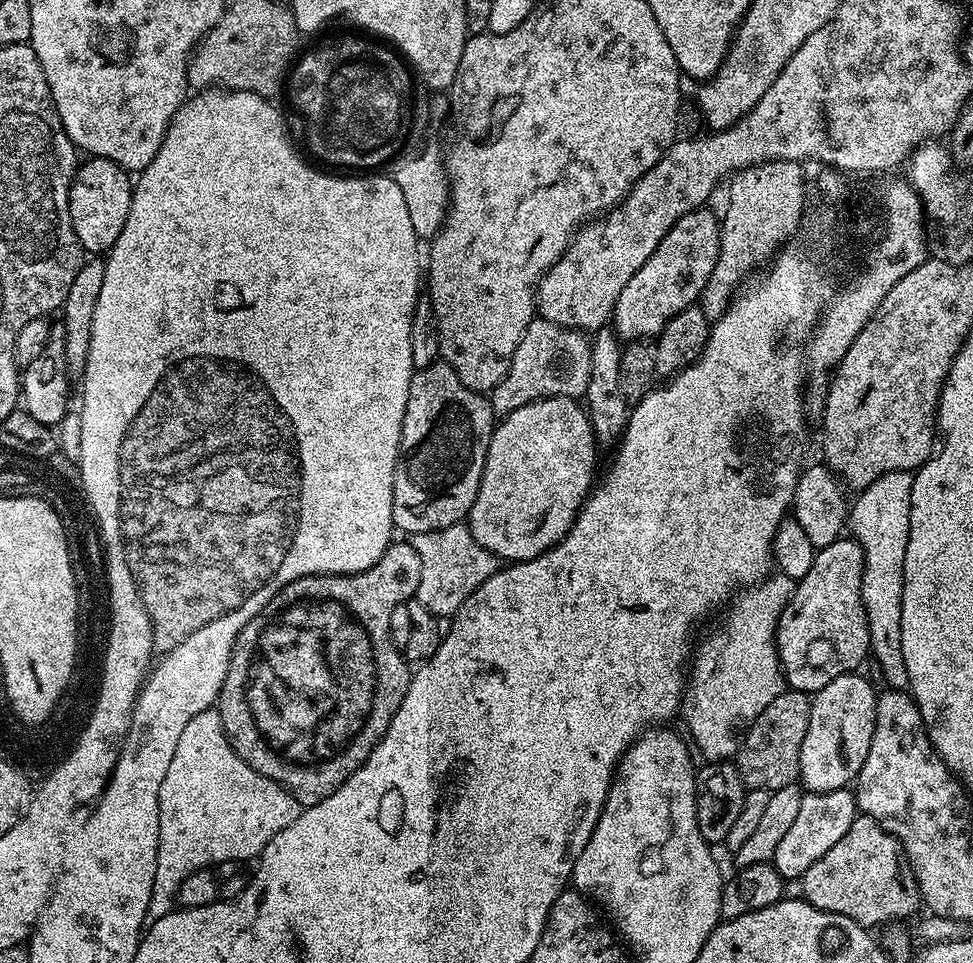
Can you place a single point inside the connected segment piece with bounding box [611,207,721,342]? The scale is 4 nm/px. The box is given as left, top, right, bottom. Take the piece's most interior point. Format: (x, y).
(673, 279)

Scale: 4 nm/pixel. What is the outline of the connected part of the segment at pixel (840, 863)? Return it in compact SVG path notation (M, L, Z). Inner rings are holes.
M857 814L842 839L806 870L803 884L803 899L818 910L842 914L869 930L875 929L875 924L887 925L892 922L887 920L895 917L912 916L922 904L902 842L863 814Z

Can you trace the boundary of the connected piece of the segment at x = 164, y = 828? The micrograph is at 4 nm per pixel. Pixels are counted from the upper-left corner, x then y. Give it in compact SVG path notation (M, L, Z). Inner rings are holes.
M215 707L202 710L202 714L194 714L178 738L174 758L170 758L166 778L162 778L162 786L158 790L158 866L154 870L148 920L157 920L173 911L179 887L188 875L199 868L211 869L226 859L248 862L251 856L252 859L259 857L270 838L274 838L278 830L286 830L286 826L290 826L301 811L302 805L283 786L258 774L254 766L250 766L234 751Z

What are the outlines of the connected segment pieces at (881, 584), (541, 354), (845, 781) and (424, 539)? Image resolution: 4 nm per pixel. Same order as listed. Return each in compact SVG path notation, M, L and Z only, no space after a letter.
M888 472L880 476L870 486L859 493L857 500L850 504L850 536L862 546L864 573L862 574L862 602L866 610L866 622L870 630L870 656L880 667L889 689L908 688L906 662L902 662L902 586L904 585L904 563L906 562L906 542L910 538L910 490L912 472Z
M534 318L514 350L510 370L490 393L492 411L497 417L509 416L518 406L526 406L535 400L543 400L549 394L563 394L573 398L583 397L590 382L589 337L575 328L560 328L554 322Z
M844 672L838 678L826 682L811 697L812 705L810 706L810 726L806 726L806 738L802 738L802 754L800 755L800 774L799 783L803 785L808 792L829 792L839 788L848 788L855 781L857 774L862 770L862 762L866 762L866 754L870 754L870 738L874 738L874 726L876 725L876 697L877 689L872 689L872 684L866 677L860 676L856 672Z
M464 522L433 532L417 532L410 542L422 562L422 582L418 582L414 599L437 618L455 616L466 598L470 598L470 594L474 594L474 590L478 590L486 578L498 571L498 557L474 542L474 534L470 534Z

